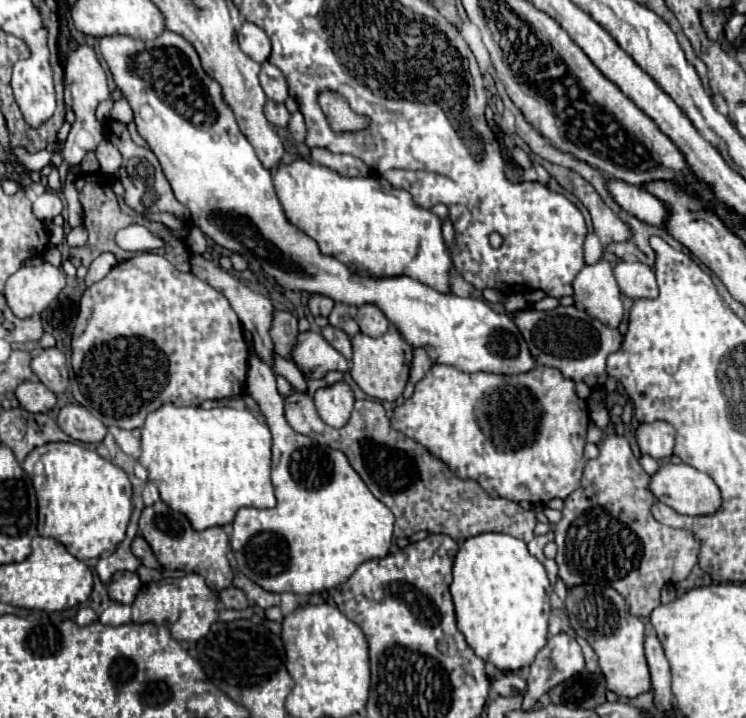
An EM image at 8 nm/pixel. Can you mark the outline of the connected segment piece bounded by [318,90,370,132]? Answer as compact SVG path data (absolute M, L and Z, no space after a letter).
M322 90L318 96L318 104L326 114L326 120L330 122L330 128L334 132L358 132L370 126L370 118L350 110L346 98L342 98L332 90Z

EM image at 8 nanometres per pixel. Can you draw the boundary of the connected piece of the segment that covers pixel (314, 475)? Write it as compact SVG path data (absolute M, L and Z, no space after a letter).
M250 356L248 362L246 392L258 402L272 432L272 484L278 502L270 510L238 510L234 518L234 532L230 536L230 546L236 556L238 570L268 592L312 594L344 584L360 564L386 556L392 544L394 514L372 496L368 486L354 472L354 468L348 464L348 458L342 452L322 446L312 438L302 436L290 428L290 424L284 418L284 398L276 388L276 376L272 368L256 356Z

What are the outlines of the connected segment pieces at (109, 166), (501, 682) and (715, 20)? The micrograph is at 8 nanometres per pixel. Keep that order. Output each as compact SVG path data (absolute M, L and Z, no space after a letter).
M102 140L96 148L96 156L98 156L98 162L100 162L100 172L104 176L116 176L120 166L122 166L122 156L118 152L118 148L110 142L110 140Z
M502 672L500 676L488 676L488 678L490 678L490 690L496 694L510 696L526 692L526 680L514 672Z
M704 12L702 14L702 24L708 32L708 38L712 40L718 40L720 38L720 32L724 30L724 24L728 22L730 16L724 16L724 14L710 14L710 12Z

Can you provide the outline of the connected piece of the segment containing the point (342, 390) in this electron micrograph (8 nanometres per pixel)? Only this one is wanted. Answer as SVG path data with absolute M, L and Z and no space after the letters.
M340 380L330 386L318 388L314 394L314 404L316 404L320 418L326 424L340 428L350 418L350 412L354 406L354 392L344 380Z

